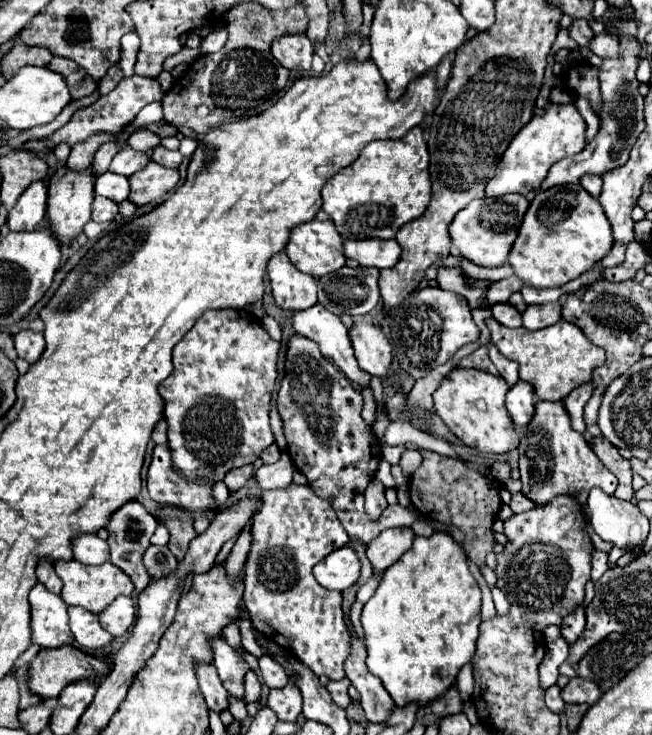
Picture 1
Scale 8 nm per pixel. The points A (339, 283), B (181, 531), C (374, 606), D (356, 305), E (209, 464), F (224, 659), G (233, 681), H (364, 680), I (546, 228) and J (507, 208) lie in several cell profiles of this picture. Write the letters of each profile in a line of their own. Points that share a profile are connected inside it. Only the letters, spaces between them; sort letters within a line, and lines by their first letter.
A D
B
C
E
F G
H
I
J

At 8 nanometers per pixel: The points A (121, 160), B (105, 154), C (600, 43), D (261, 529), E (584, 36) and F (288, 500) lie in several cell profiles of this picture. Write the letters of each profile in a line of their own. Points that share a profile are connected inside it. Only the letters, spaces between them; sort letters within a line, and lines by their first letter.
A
B
C
D F
E

